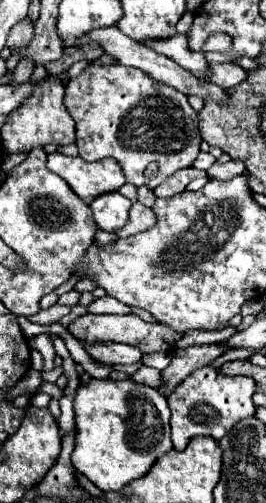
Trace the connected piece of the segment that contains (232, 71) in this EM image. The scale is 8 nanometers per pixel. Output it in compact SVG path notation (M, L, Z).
M210 64L210 72L212 72L210 82L214 82L224 89L244 82L244 78L248 76L248 72L244 68L240 68L238 64Z

